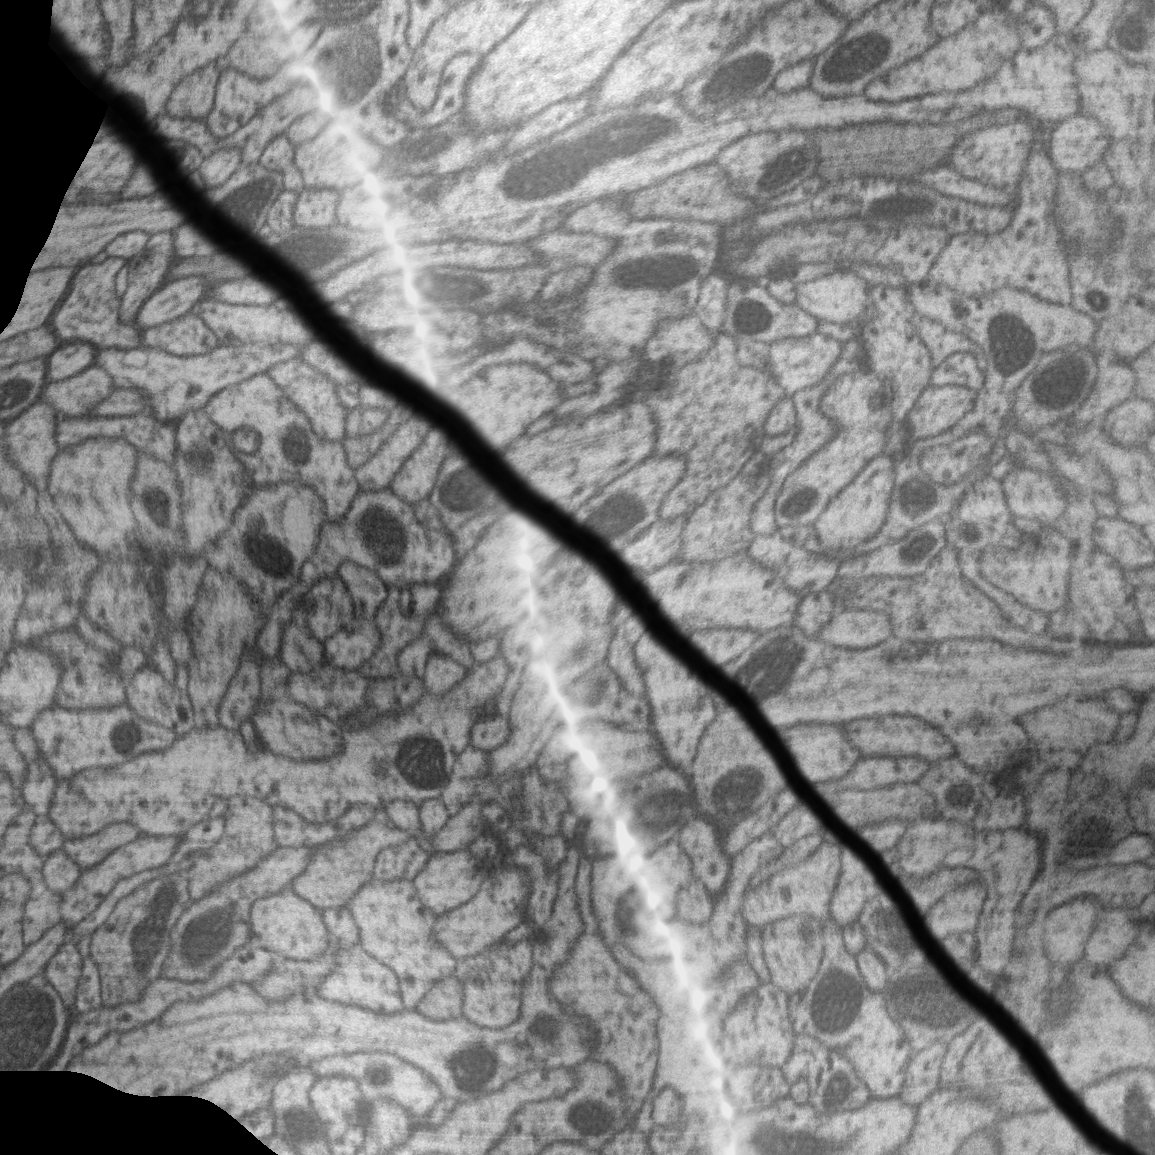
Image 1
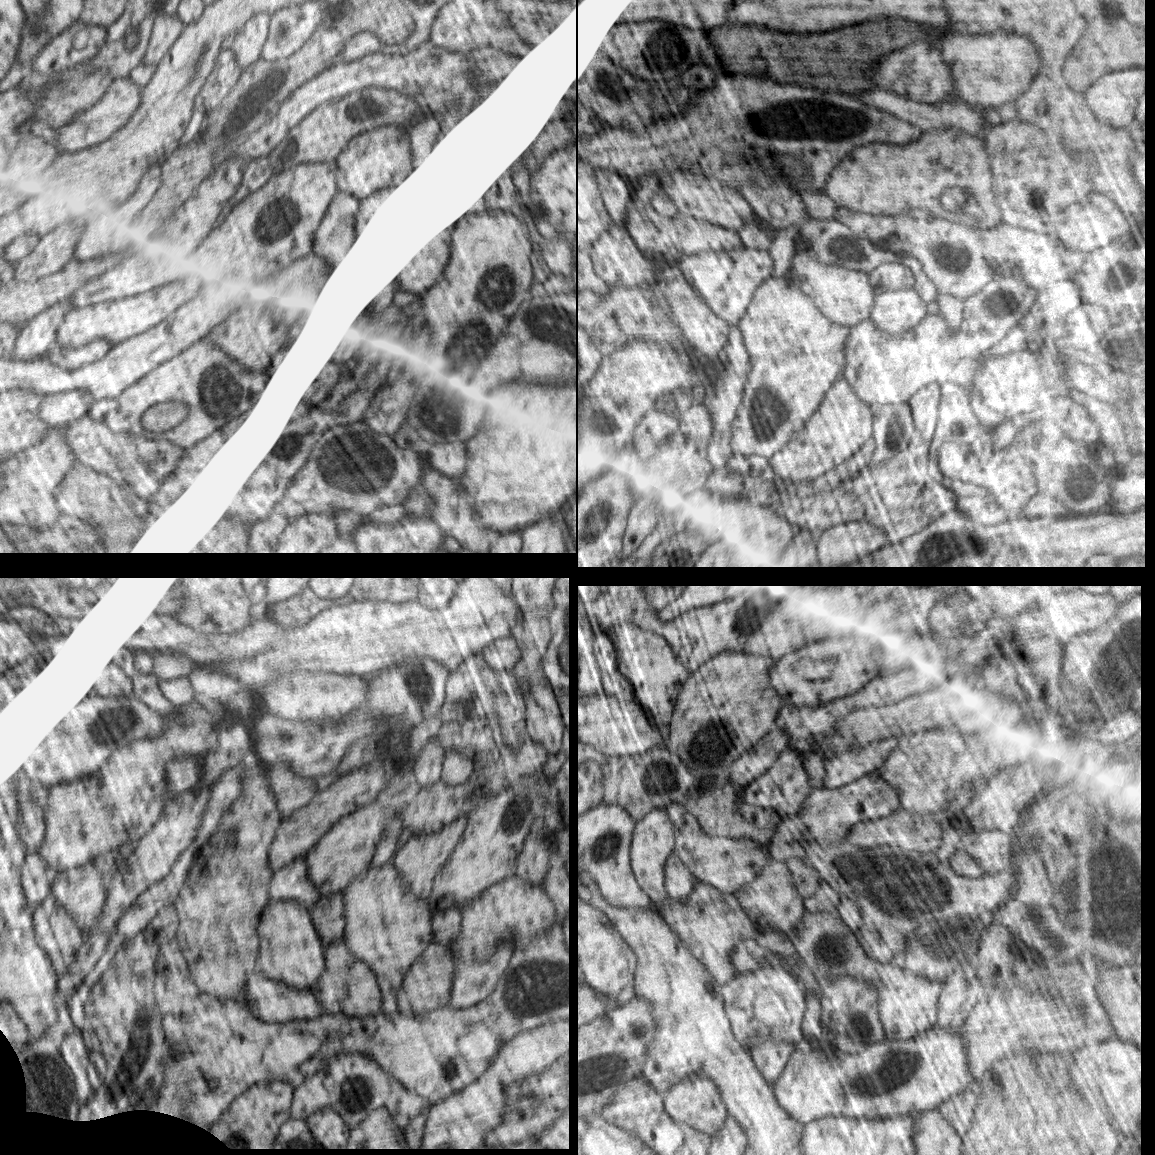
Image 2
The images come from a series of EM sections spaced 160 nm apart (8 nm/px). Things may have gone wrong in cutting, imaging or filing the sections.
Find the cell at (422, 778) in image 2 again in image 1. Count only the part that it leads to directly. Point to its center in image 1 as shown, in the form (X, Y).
(433, 816)

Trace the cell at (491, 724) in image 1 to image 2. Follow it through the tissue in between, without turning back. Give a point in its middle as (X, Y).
(503, 655)

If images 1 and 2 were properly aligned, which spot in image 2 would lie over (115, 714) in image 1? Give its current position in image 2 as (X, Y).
(87, 705)

